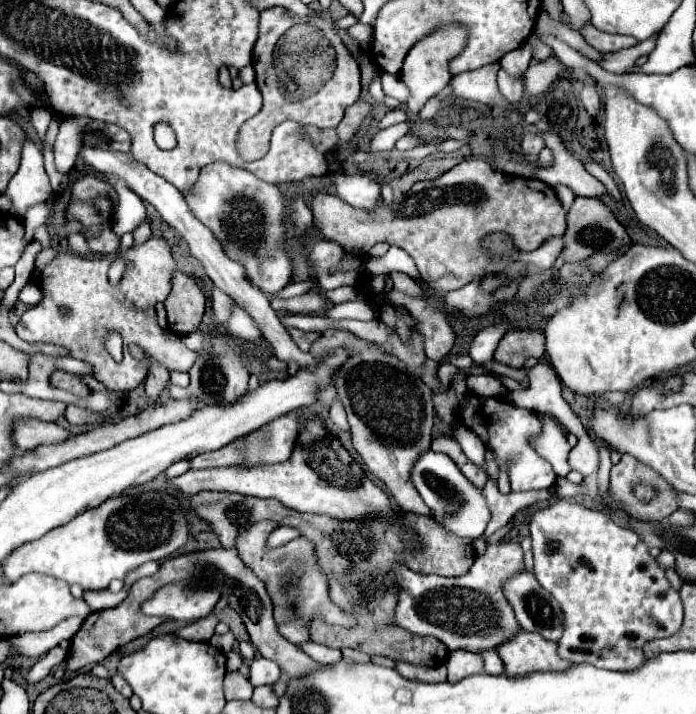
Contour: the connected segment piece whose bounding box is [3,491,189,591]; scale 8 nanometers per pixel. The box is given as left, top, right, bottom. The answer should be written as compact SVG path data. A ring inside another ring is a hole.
M145 491L135 497L111 497L109 501L101 503L97 509L89 509L77 515L67 525L51 529L45 537L15 549L9 555L9 559L3 563L3 573L11 583L15 583L25 573L43 573L43 575L63 579L69 585L79 583L83 589L101 591L113 579L125 579L125 575L131 569L137 569L147 561L161 561L169 557L173 551L185 545L187 537L189 537L189 529L187 529L185 513L181 511L175 497L159 491Z

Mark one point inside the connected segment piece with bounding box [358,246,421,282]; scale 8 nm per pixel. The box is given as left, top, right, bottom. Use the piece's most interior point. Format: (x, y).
(395, 260)

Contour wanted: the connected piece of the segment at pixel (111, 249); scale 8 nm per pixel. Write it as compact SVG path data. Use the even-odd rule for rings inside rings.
M105 225L101 237L87 237L87 243L89 243L91 251L95 251L95 253L115 255L117 247L119 247L119 237L113 233L111 225Z

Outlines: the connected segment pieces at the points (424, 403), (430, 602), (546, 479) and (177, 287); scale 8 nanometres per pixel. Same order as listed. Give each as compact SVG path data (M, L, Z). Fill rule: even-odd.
M327 329L309 351L315 359L321 359L325 353L333 353L333 349L339 349L341 345L345 345L345 349L353 349L355 353L349 361L345 361L345 365L341 365L337 377L333 377L333 385L347 411L357 453L367 469L383 481L403 513L433 515L411 483L413 463L431 445L431 429L435 419L431 403L433 391L421 379L413 377L397 357L381 353L377 347L349 331Z
M511 541L511 543L499 543L499 545L489 545L487 553L483 557L477 557L471 569L461 575L461 577L441 577L441 575L423 575L415 573L405 565L393 565L395 567L395 577L399 585L399 599L395 607L395 617L393 623L413 635L419 637L437 637L443 641L449 651L455 649L467 649L467 651L485 651L485 649L495 649L503 641L507 641L513 633L517 633L519 625L515 621L513 609L505 595L501 593L501 585L507 577L511 577L517 571L523 571L523 551L521 545Z
M469 395L469 401L459 407L459 421L485 443L487 451L493 453L497 467L507 469L511 489L513 491L551 489L557 481L557 475L555 475L551 463L547 463L543 457L539 457L537 451L529 445L529 439L541 431L541 421L537 419L537 415L529 409L515 407L509 401L499 401L495 411L487 417L487 421L484 421L486 415L483 410L483 401L485 399L481 399L477 395Z
M177 271L173 277L173 289L165 299L165 309L169 331L179 335L197 331L205 311L205 295L191 277Z

